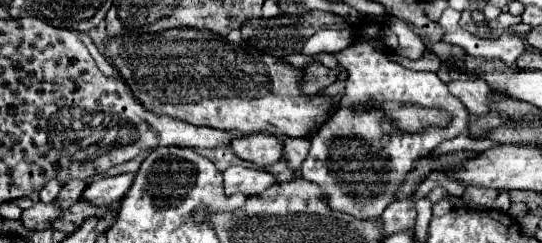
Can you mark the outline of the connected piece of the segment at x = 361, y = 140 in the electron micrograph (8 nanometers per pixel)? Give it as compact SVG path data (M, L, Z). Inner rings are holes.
M363 22L355 42L333 52L333 56L339 66L347 70L345 94L341 96L337 110L311 138L311 150L301 166L301 178L323 190L329 208L345 212L357 220L379 218L383 210L397 200L397 190L421 154L429 154L441 142L465 132L469 112L459 98L449 94L435 72L415 72L391 62L387 46L381 40L379 22ZM385 102L445 110L451 120L447 126L427 126L421 132L405 132L395 128L383 112L381 106Z

